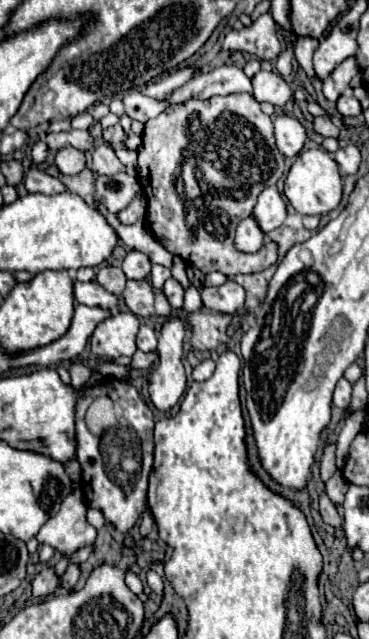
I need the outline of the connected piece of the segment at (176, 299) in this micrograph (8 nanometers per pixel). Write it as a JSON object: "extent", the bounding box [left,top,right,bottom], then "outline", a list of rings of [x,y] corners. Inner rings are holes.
{"extent":[162,278,184,310],"outline":[[[168,278],[166,284],[164,284],[164,288],[162,288],[162,292],[166,294],[166,298],[168,298],[168,302],[170,302],[172,308],[176,308],[176,310],[182,308],[182,302],[184,302],[184,288],[180,286],[178,280]]]}

